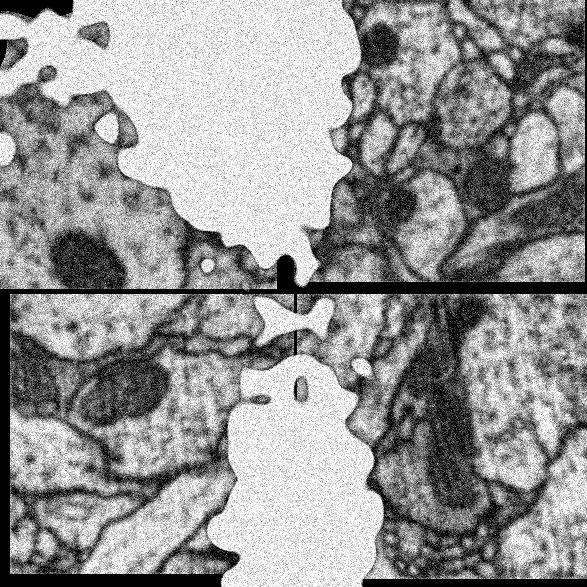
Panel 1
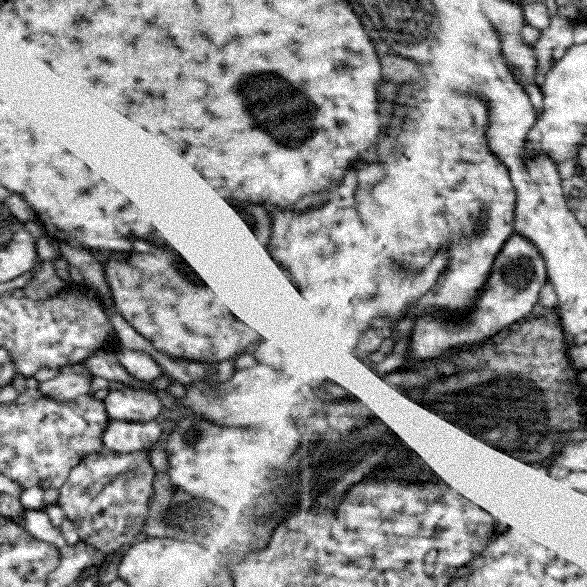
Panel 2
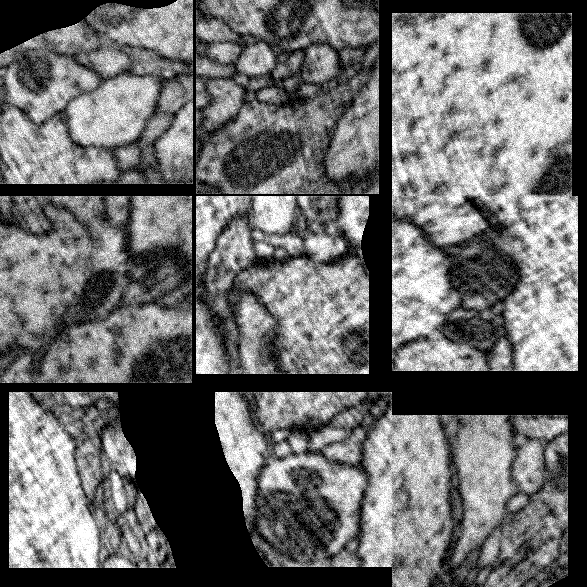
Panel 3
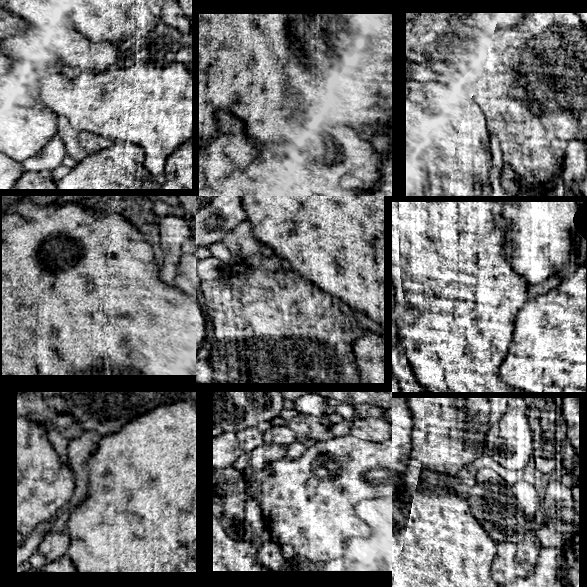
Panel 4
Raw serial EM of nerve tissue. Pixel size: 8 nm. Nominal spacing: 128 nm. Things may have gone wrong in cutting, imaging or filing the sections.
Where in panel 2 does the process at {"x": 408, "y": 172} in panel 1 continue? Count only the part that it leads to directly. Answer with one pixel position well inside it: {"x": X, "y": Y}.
{"x": 159, "y": 461}

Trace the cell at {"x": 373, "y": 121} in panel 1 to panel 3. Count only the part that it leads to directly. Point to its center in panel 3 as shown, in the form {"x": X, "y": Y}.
{"x": 322, "y": 62}

